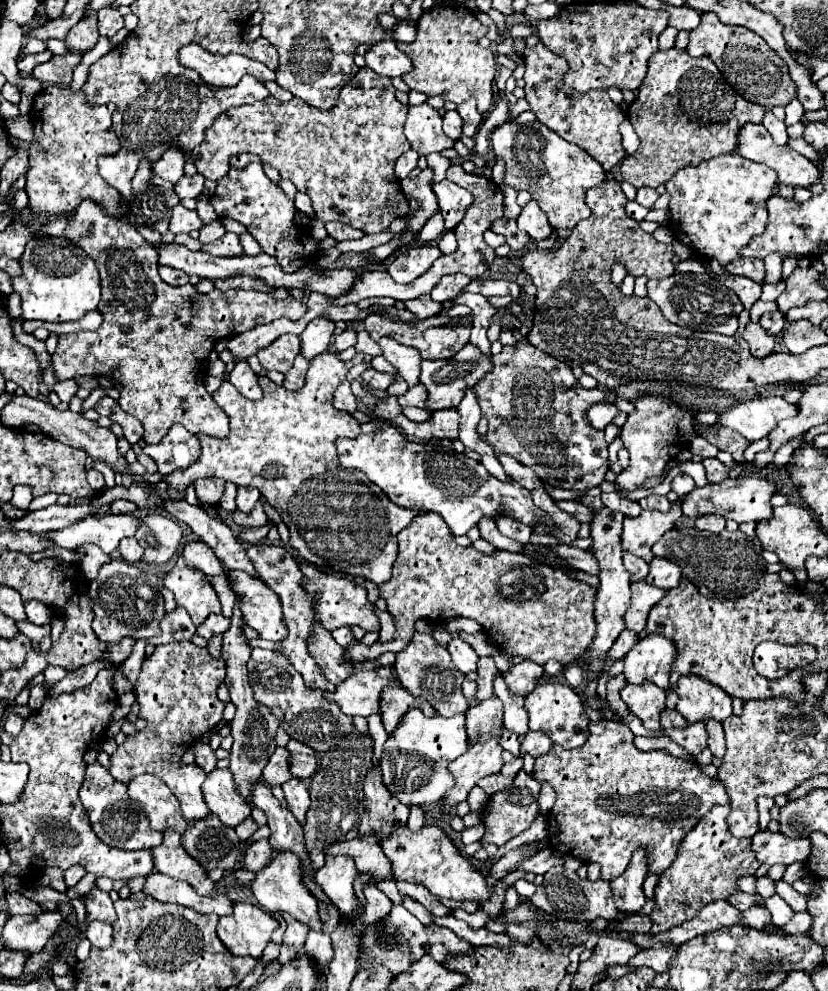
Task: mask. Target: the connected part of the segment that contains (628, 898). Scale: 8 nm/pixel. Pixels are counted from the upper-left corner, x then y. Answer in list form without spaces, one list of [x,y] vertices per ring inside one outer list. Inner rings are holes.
[[[635,851],[631,859],[631,867],[619,875],[619,879],[611,881],[611,887],[615,889],[615,905],[621,913],[633,915],[639,913],[645,905],[645,893],[643,893],[643,881],[647,877],[647,865],[645,865],[645,851]]]

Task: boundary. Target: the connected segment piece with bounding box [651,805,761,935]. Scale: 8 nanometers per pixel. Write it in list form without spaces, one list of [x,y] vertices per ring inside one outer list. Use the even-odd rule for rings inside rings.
[[[717,805],[707,813],[699,823],[687,833],[679,847],[679,855],[675,863],[659,873],[659,883],[655,887],[655,909],[651,913],[653,927],[651,935],[669,931],[697,915],[701,907],[713,901],[727,901],[737,889],[737,879],[755,873],[761,863],[751,855],[751,839],[733,837],[727,827],[729,805]]]

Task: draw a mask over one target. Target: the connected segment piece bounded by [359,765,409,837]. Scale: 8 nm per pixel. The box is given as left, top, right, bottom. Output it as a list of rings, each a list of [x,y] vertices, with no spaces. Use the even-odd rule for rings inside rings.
[[[371,765],[363,781],[365,813],[359,823],[359,835],[389,835],[397,821],[407,823],[409,807],[403,805],[383,783],[379,765]]]

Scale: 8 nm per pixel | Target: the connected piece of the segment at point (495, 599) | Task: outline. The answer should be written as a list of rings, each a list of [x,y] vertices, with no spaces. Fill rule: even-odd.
[[[435,513],[417,515],[405,529],[399,531],[397,541],[399,541],[399,555],[393,565],[393,575],[389,581],[379,585],[379,597],[387,601],[387,609],[397,623],[395,641],[375,643],[369,647],[359,641],[353,641],[347,653],[353,657],[355,663],[361,663],[365,659],[377,659],[385,651],[395,651],[395,653],[401,651],[409,643],[417,619],[429,619],[433,623],[441,623],[443,617],[475,619],[501,651],[521,655],[539,665],[545,665],[549,659],[555,659],[561,665],[573,663],[587,651],[587,647],[593,643],[597,635],[597,623],[593,613],[597,587],[585,581],[575,581],[567,573],[555,571],[549,565],[533,561],[521,553],[497,551],[493,555],[485,555],[475,551],[473,547],[459,547],[445,519]]]

